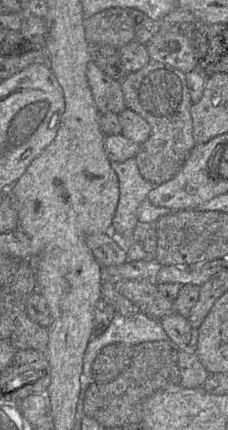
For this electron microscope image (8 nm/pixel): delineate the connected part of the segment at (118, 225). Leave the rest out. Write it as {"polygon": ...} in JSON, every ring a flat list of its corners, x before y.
{"polygon":[[134,158,123,162,111,162,119,181,119,201,110,233,127,252,134,242,133,232,138,224,137,209,147,198,149,192,158,185,146,180,139,172]]}

